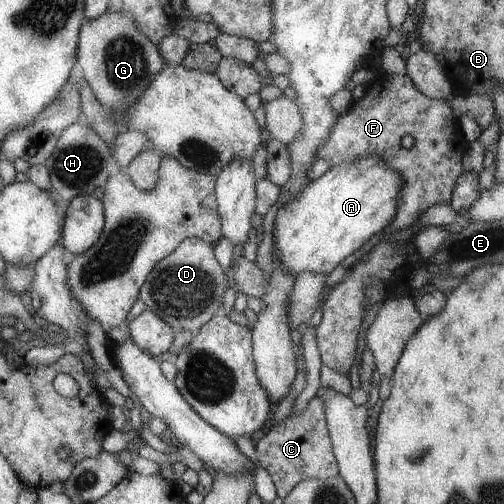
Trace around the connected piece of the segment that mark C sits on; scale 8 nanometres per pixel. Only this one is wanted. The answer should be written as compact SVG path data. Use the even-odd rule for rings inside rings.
M312 397L299 416L287 416L279 426L271 427L254 446L255 458L267 471L276 496L283 498L300 480L331 479L338 474L337 463L326 427L321 399Z

